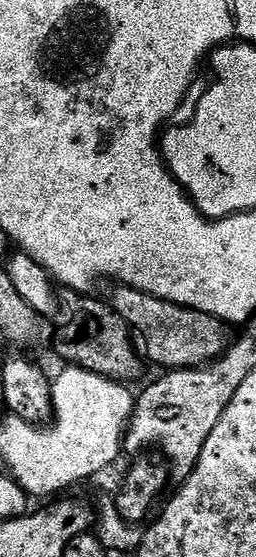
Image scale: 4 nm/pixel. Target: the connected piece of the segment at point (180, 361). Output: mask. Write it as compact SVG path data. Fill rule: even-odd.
M118 285L113 289L115 291L108 296L110 306L130 326L133 338L140 344L141 354L150 357L161 369L204 367L226 352L228 327L221 319L194 311L191 307L181 307L135 287Z

